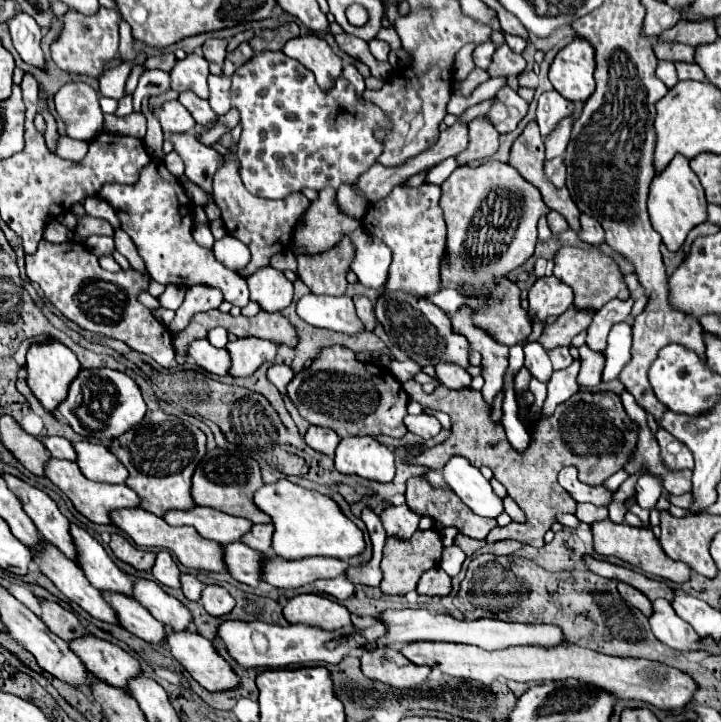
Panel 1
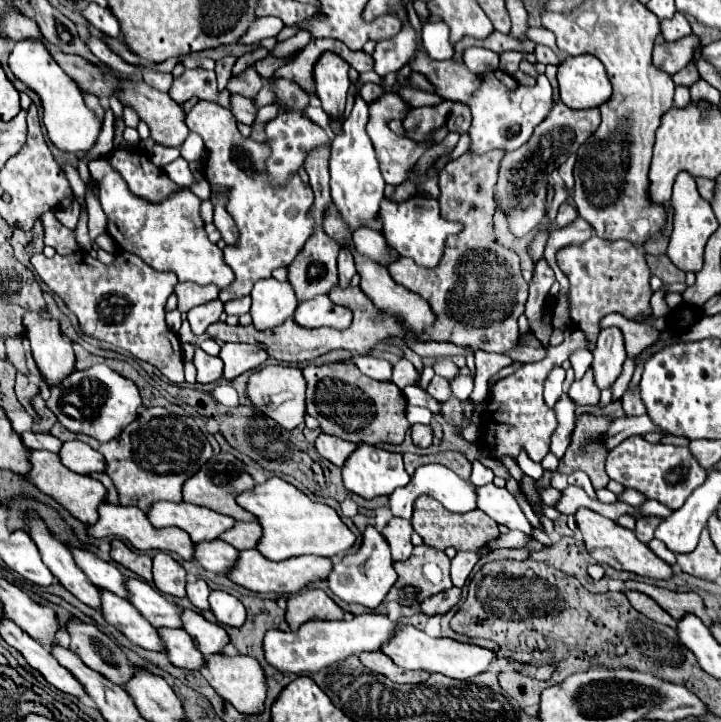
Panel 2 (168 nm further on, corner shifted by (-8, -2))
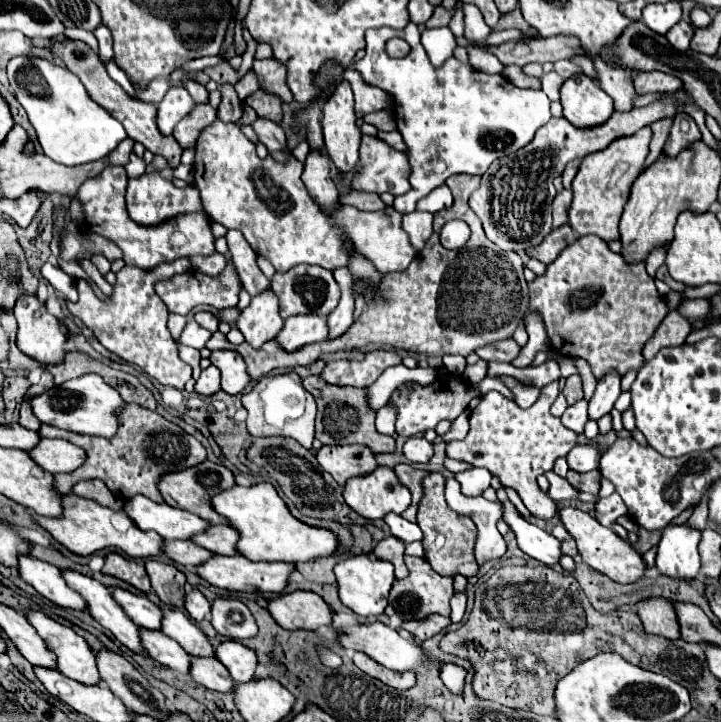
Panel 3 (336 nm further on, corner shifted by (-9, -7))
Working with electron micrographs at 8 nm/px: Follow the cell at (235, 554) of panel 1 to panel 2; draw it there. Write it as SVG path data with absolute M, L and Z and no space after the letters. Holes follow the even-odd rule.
M221 539L199 543L195 551L195 561L199 561L207 571L213 571L219 575L227 575L235 567L237 557L239 557L239 551Z

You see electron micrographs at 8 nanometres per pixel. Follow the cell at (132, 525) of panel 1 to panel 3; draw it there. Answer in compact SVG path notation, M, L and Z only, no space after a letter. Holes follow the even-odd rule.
M74 492L62 496L62 516L48 518L40 514L32 514L32 518L36 520L38 526L48 530L56 542L60 542L62 546L66 546L70 552L78 556L90 556L104 548L122 550L130 558L154 558L162 554L162 538L156 532L142 532L140 528L134 528L134 522L128 520L128 516L122 510L114 512Z

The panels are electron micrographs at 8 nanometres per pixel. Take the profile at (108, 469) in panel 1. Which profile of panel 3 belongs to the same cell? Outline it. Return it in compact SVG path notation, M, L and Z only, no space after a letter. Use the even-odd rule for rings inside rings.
M40 438L34 448L28 450L28 456L42 466L46 472L74 472L86 460L82 448L70 444L68 440L50 440Z

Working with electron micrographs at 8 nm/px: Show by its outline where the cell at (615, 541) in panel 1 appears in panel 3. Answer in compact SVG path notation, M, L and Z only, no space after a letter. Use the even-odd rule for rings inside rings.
M560 508L558 518L564 524L564 528L568 530L568 534L576 540L576 546L578 546L578 552L580 552L582 560L590 568L594 568L596 572L606 574L610 580L620 582L620 584L630 584L644 574L646 566L644 566L642 556L626 540L618 538L612 528L606 528L606 526L598 524L594 520L594 516L582 512L582 510L576 510L576 508Z

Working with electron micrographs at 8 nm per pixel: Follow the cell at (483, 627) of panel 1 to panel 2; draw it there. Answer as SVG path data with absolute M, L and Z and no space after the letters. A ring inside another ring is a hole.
M365 613L351 615L343 621L307 621L299 631L267 631L263 639L265 659L281 673L317 673L335 663L345 661L349 655L361 655L365 651L381 651L381 647L405 627L403 621L393 621L387 615Z

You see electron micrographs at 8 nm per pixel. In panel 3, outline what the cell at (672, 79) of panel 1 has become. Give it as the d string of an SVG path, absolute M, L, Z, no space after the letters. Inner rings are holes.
M682 114L682 116L676 116L676 118L672 120L670 132L668 132L668 140L666 140L662 152L664 152L666 156L670 156L670 158L676 158L682 150L690 148L690 146L692 146L694 142L698 142L698 140L702 140L702 134L700 134L696 122L694 122L690 116ZM682 120L686 120L686 122L690 124L690 130L688 130L688 132L680 132L680 122L682 122Z

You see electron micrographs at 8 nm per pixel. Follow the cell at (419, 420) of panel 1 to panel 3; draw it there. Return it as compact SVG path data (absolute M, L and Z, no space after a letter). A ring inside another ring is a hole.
M412 436L404 444L404 456L410 462L428 462L432 458L432 444L422 436Z

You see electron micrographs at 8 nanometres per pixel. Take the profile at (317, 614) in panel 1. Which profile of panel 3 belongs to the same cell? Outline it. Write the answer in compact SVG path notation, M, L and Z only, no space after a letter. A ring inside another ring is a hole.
M304 590L270 598L268 612L286 630L318 630L332 624L330 606L318 594Z

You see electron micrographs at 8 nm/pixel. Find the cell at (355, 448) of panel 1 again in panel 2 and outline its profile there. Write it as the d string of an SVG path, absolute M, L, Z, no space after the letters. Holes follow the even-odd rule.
M359 443L357 449L349 455L349 459L343 465L343 483L349 491L373 499L377 495L391 495L397 487L403 487L409 483L409 475L403 469L403 453L393 453L375 445Z

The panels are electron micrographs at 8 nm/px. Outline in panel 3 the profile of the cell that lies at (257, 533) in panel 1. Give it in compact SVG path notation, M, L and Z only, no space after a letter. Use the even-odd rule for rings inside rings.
M218 524L218 526L210 526L202 534L192 536L190 540L196 542L198 546L210 550L212 554L236 554L234 544L238 542L238 534L230 526Z

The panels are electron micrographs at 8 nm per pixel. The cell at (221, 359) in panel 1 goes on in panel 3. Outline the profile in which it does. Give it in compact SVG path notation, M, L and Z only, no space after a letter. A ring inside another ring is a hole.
M208 366L206 370L202 370L200 378L196 380L194 392L202 394L202 396L212 396L220 390L220 372L214 366Z

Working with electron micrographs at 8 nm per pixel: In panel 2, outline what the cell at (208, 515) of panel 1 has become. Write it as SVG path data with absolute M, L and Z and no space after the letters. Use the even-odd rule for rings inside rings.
M155 503L147 513L153 527L179 527L185 529L195 543L219 539L221 533L231 529L237 521L229 515L219 515L213 509L189 503Z

